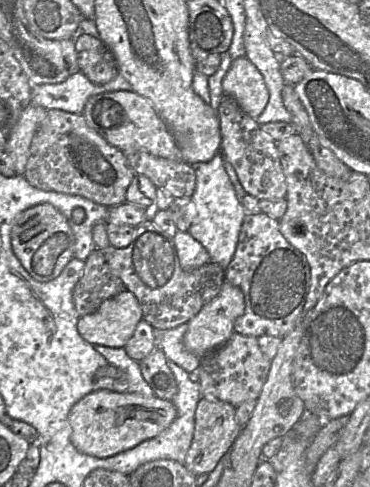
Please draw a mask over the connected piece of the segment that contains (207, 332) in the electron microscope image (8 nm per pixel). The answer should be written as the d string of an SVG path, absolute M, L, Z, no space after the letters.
M224 281L220 292L189 320L184 347L201 358L223 345L233 335L234 321L244 309L241 290Z

